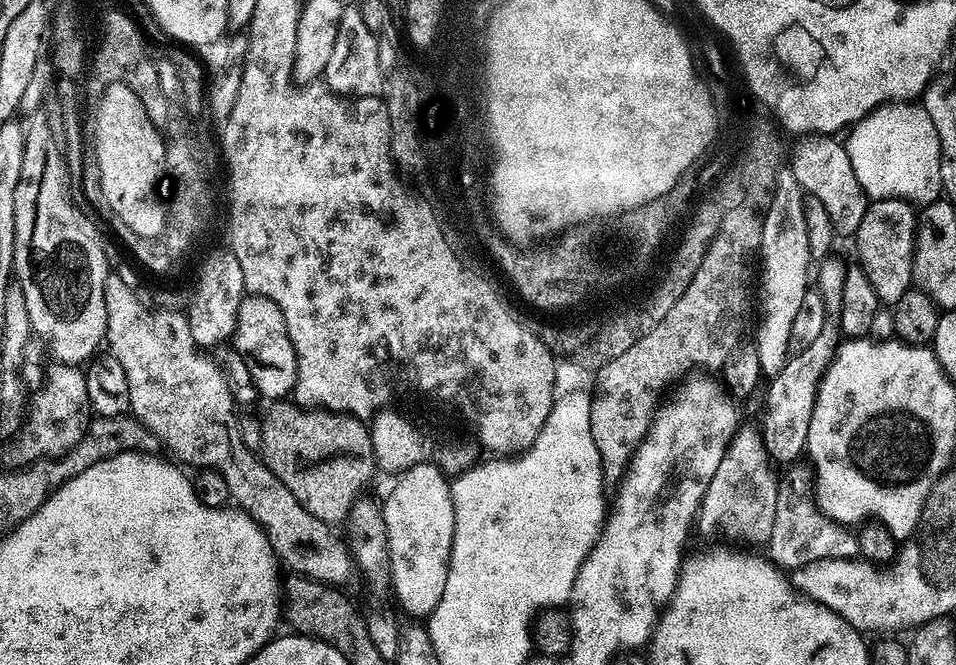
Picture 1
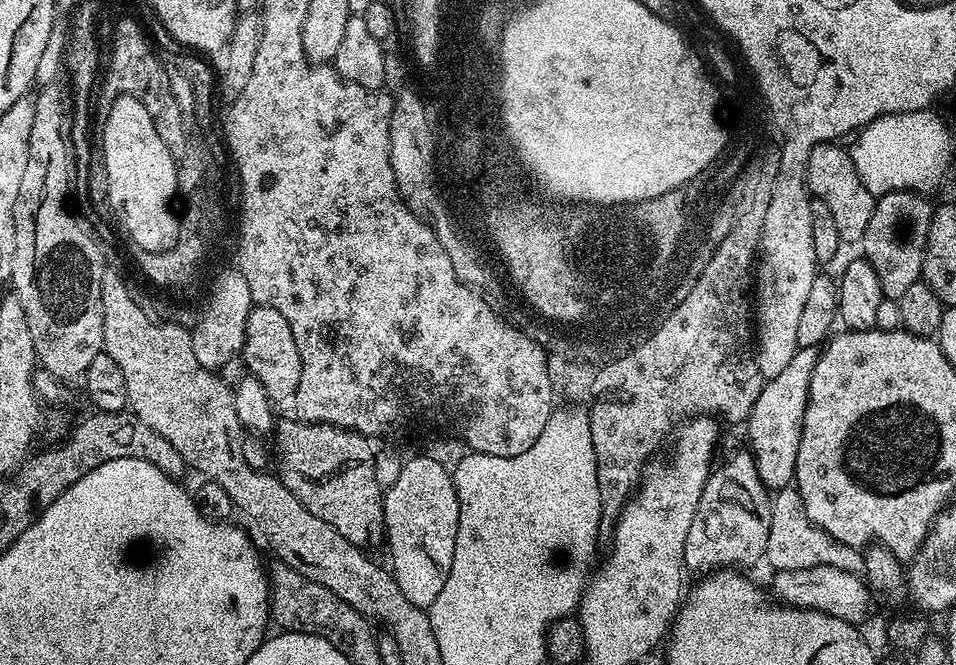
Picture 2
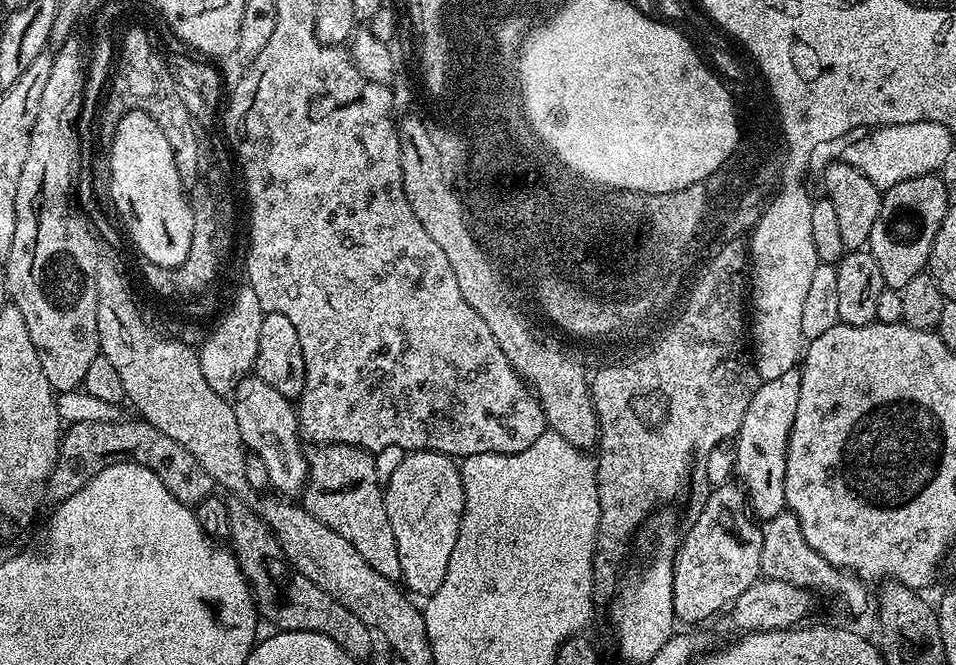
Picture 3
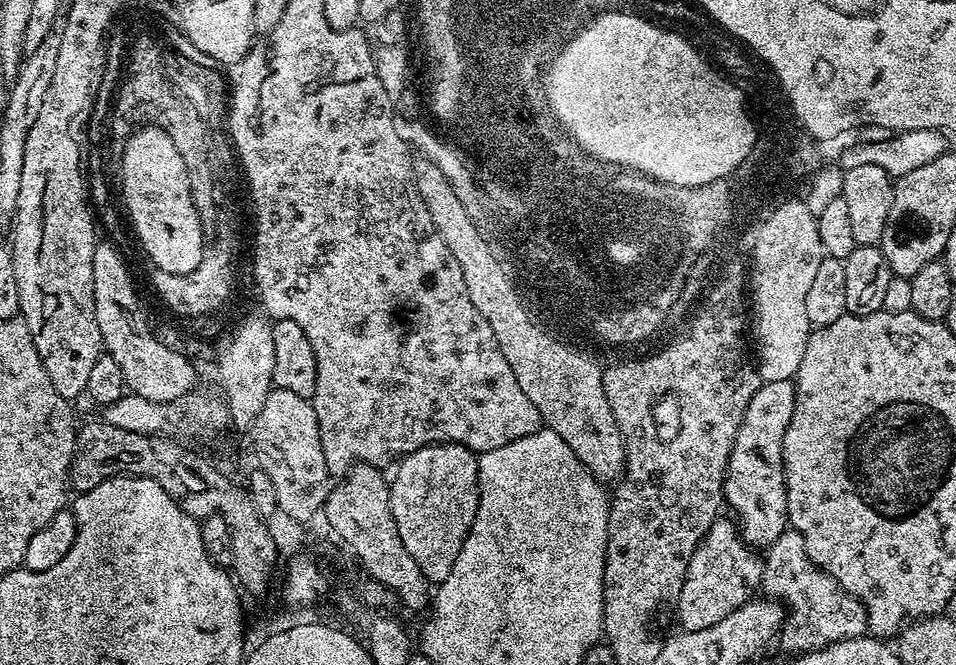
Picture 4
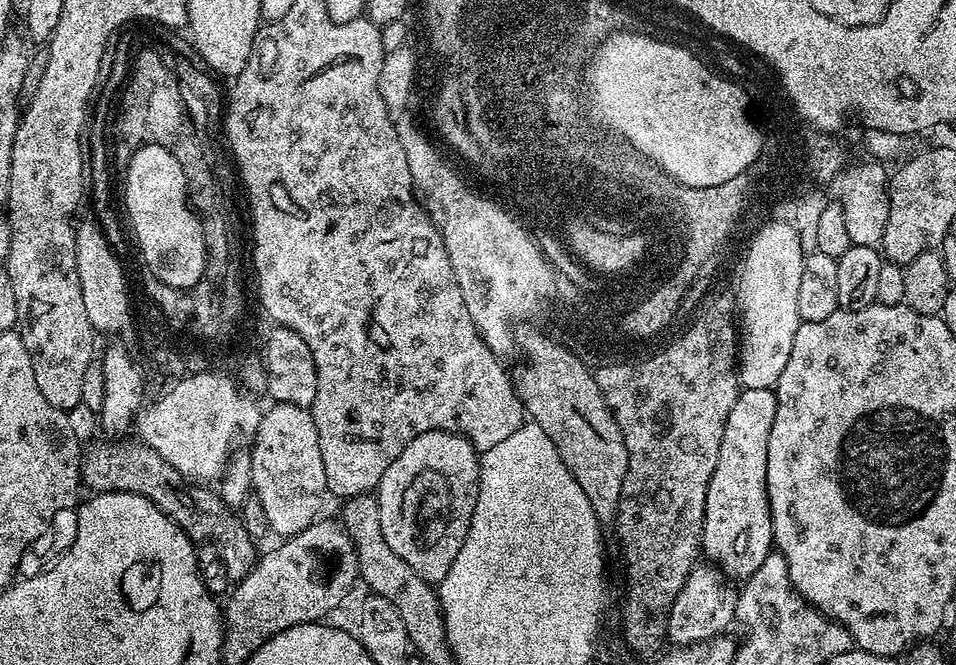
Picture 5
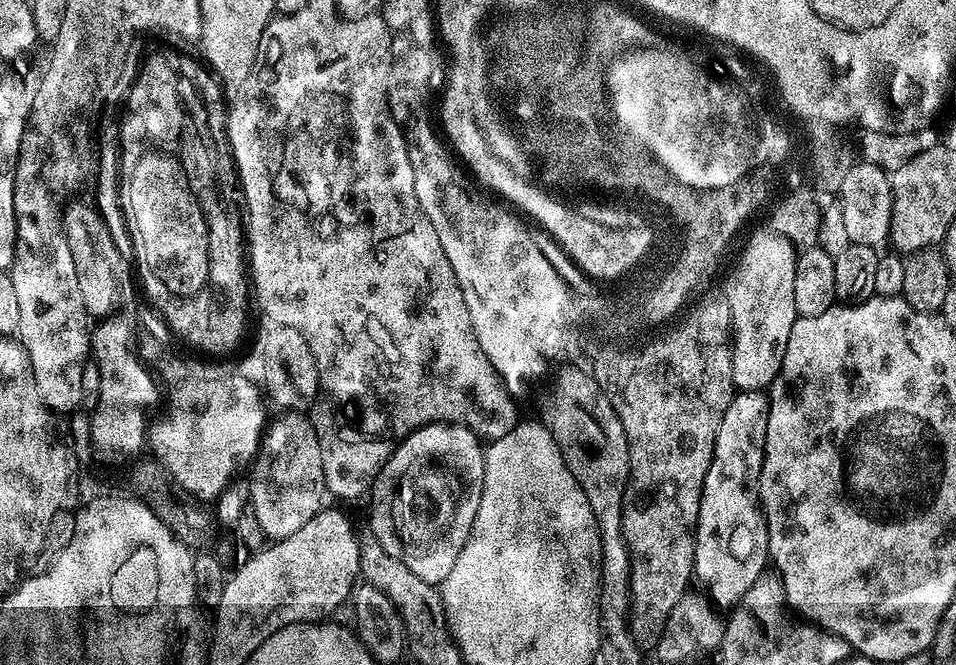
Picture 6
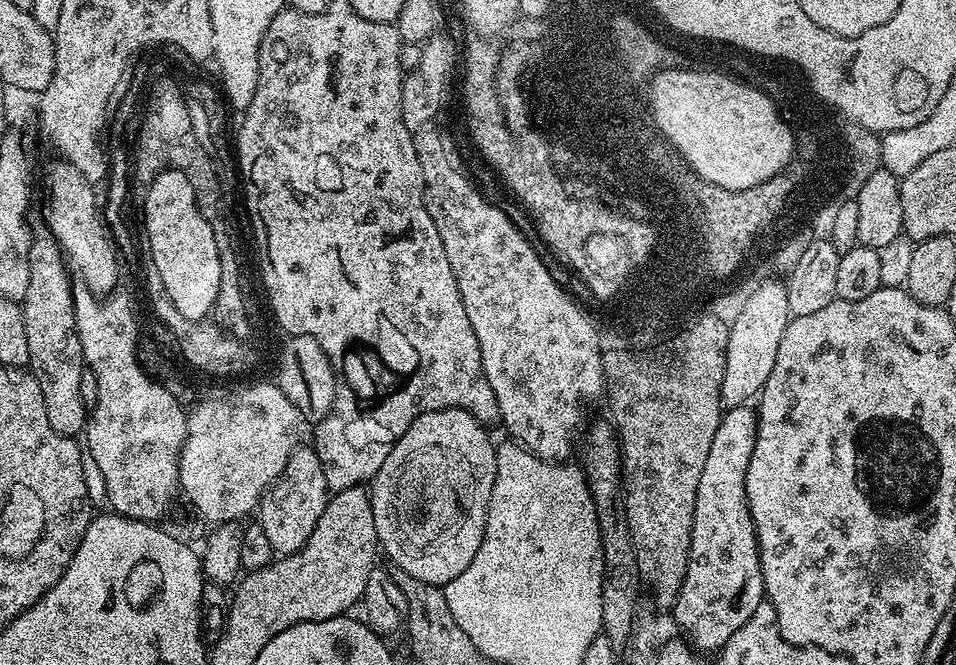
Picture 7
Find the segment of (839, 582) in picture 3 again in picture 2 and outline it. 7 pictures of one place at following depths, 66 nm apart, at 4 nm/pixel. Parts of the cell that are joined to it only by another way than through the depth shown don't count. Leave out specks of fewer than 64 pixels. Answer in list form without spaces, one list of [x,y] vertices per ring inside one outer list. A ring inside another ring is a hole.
[[[794,486],[781,488],[775,493],[772,501],[770,538],[766,542],[764,556],[769,566],[776,572],[797,572],[823,564],[852,570],[862,560],[861,553],[857,549],[840,544],[834,537],[813,524],[812,519],[806,514],[806,506],[802,502],[800,491]]]

